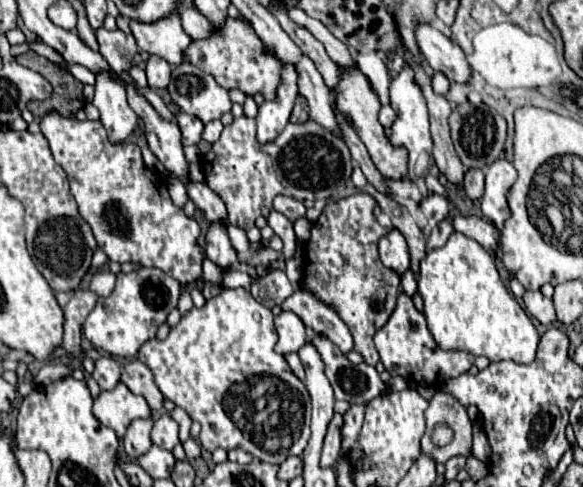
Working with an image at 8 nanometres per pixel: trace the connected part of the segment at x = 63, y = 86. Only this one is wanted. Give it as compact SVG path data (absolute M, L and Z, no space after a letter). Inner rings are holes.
M32 50L22 56L16 56L16 60L18 64L40 72L54 88L52 98L36 102L36 104L28 104L28 110L34 116L44 116L48 110L58 110L62 116L72 116L76 110L84 106L84 96L82 96L84 86L72 74L58 70L50 60L46 60L44 56Z

